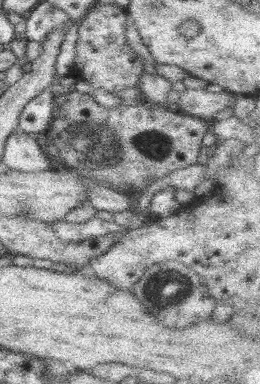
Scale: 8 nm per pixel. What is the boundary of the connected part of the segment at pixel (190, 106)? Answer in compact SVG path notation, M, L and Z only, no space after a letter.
M184 89L180 93L179 103L173 108L184 114L197 118L210 120L219 111L232 108L235 105L235 97L225 90L221 93L210 93L205 89Z

